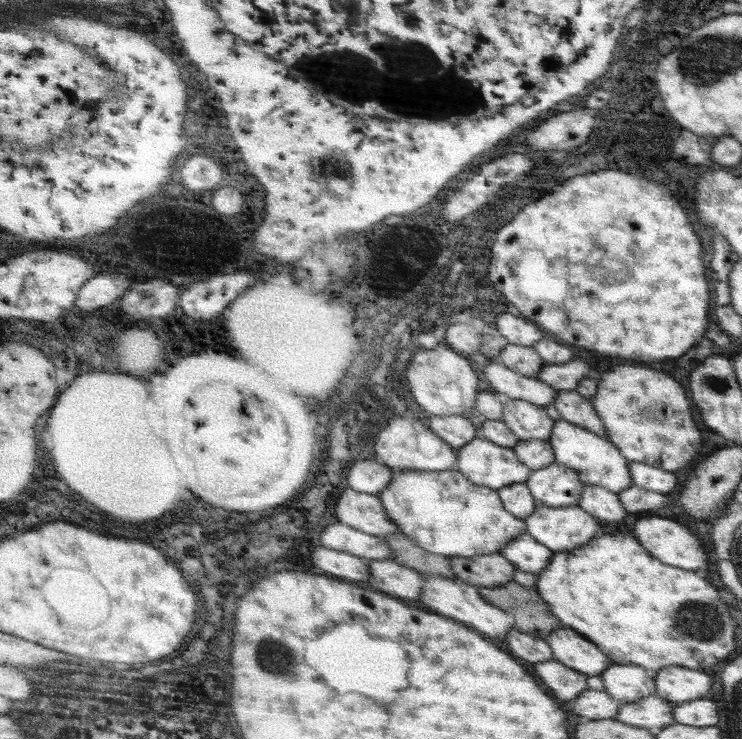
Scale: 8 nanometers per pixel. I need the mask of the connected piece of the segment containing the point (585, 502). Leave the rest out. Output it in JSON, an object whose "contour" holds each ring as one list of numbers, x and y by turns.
{"contour":[[581,484,579,502,575,506,591,514,593,518,599,518,605,522,619,522,625,516,625,510,621,508,617,496,599,486]]}

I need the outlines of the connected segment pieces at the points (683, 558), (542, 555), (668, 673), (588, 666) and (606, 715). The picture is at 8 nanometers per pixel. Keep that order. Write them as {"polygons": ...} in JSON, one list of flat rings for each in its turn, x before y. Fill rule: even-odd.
{"polygons":[[[645,516,645,518,637,518,631,526,631,532,635,536,635,540,645,548,645,552,657,560,661,560,663,564,675,566,675,568,683,568,683,570,707,570,709,566,705,564,705,554,701,550,701,544,697,542,695,536,689,534,689,530,685,530,683,526,679,526,673,520,667,518,659,518,659,516]],[[525,532,517,534,497,554,501,554,511,566,515,566,515,570,523,570,531,574,539,574,547,566,549,558,553,556,549,548,535,542,535,538,531,538]],[[667,666,653,674,655,696,669,704,693,702,709,698,715,692,715,680,699,670,687,670,681,666]],[[557,626,543,640,549,644,555,662,559,662,579,674,599,676,611,664,609,658,605,654,601,654,601,650,597,646,593,646,593,642,589,642,587,638,583,638,581,634,577,634,571,628]],[[581,690,581,694,571,702,569,710,579,716,579,720,613,720,617,714,617,704,603,690]]]}

